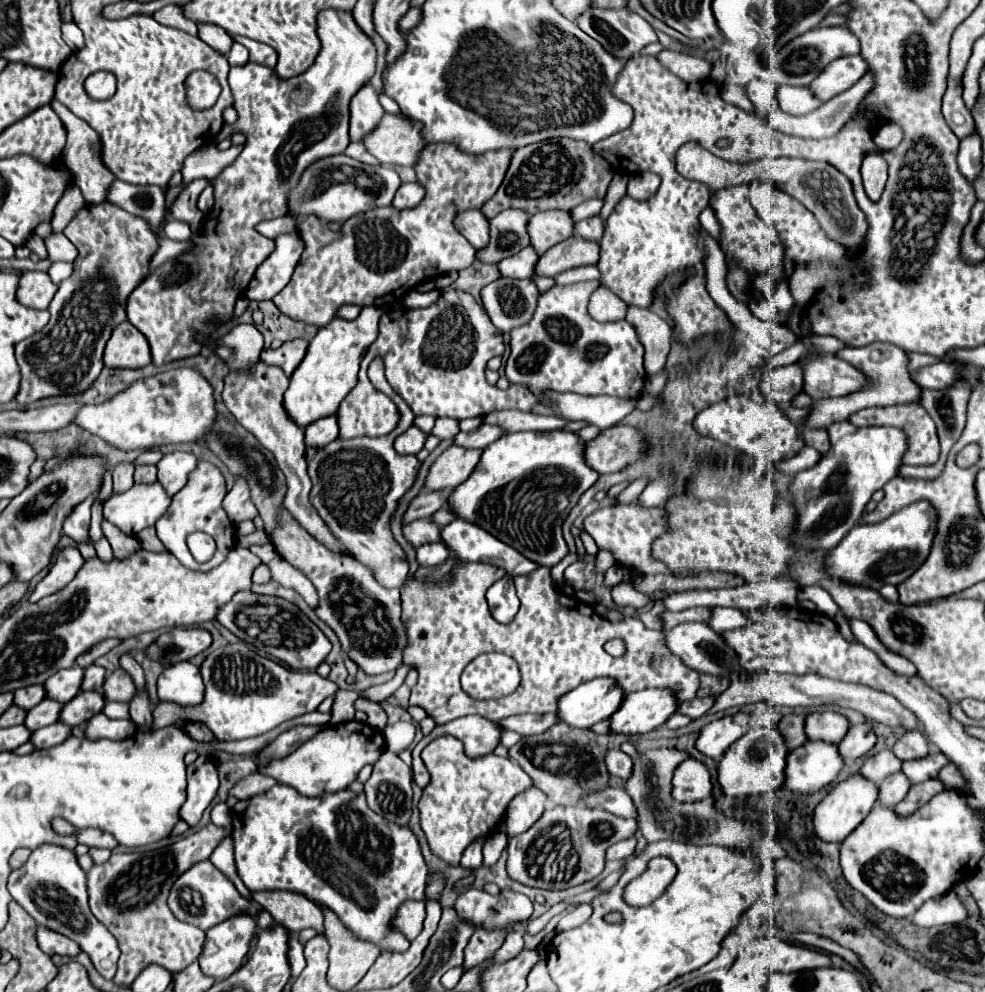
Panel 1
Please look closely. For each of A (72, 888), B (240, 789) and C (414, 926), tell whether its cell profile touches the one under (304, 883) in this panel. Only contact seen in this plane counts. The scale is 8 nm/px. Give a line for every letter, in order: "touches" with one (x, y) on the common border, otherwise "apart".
A: apart
B: touches (257, 794)
C: touches (394, 914)

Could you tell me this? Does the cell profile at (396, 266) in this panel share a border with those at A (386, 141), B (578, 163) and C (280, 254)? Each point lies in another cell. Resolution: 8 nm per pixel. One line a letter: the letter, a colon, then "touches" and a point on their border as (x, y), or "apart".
A: touches (419, 155)
B: touches (501, 182)
C: touches (295, 266)

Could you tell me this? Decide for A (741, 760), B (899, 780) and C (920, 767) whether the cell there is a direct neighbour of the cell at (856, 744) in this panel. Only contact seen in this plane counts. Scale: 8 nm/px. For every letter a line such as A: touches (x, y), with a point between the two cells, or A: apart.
A: apart
B: apart
C: apart

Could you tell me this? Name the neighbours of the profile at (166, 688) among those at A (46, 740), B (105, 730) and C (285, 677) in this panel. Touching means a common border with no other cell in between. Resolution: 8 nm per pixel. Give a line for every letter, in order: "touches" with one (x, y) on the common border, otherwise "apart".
A: apart
B: apart
C: touches (194, 705)

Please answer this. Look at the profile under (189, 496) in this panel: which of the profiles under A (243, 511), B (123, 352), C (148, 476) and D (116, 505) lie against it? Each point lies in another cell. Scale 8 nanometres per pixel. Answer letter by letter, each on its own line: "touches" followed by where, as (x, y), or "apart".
A: touches (226, 511)
B: apart
C: apart
D: touches (164, 513)

